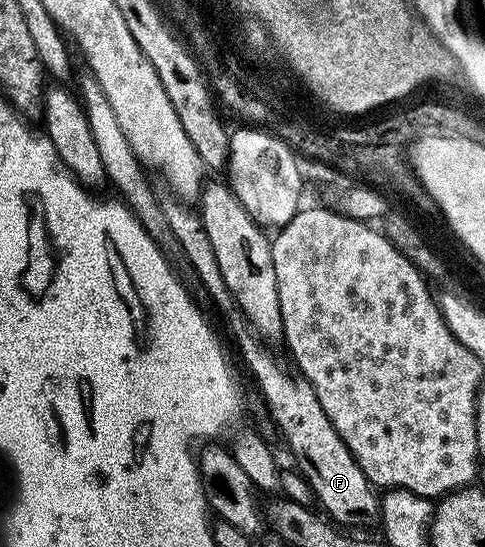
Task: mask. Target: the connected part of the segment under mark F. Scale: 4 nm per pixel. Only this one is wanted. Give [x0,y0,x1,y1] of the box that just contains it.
[160,195,380,530]

